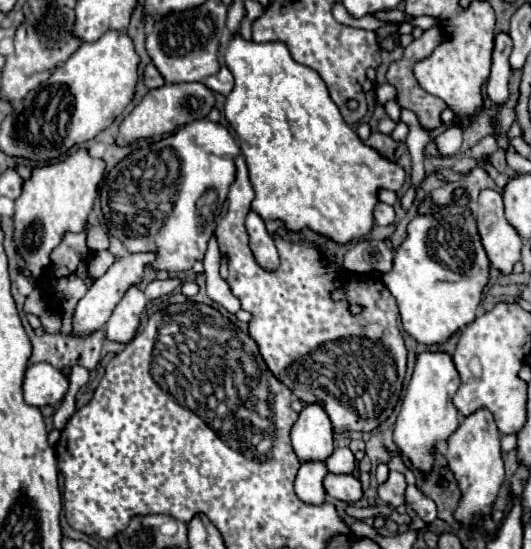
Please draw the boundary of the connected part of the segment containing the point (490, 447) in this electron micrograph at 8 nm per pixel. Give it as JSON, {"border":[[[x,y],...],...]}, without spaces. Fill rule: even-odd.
{"border":[[[478,409],[464,417],[458,425],[458,429],[448,437],[448,449],[446,459],[450,461],[450,469],[454,473],[456,483],[462,489],[462,499],[456,509],[456,519],[472,525],[480,513],[484,513],[482,527],[486,533],[496,531],[496,523],[490,519],[490,507],[498,495],[498,489],[504,481],[504,461],[502,461],[502,449],[500,449],[500,431],[496,427],[494,415],[488,409]]]}

